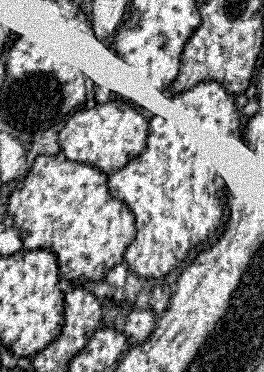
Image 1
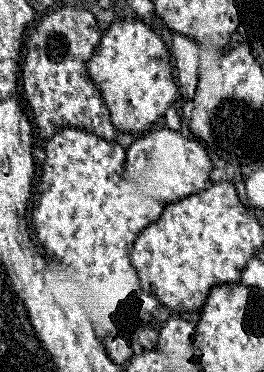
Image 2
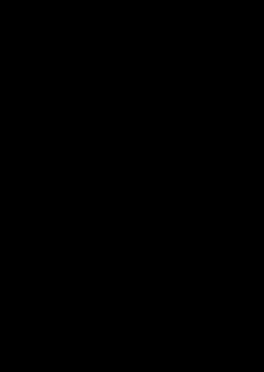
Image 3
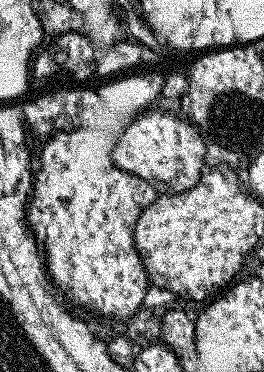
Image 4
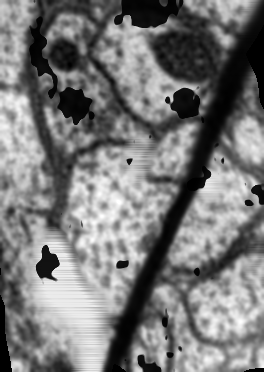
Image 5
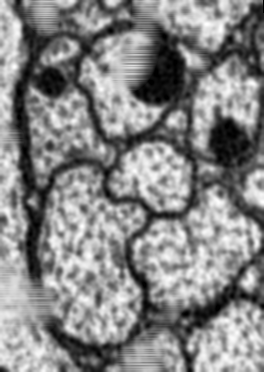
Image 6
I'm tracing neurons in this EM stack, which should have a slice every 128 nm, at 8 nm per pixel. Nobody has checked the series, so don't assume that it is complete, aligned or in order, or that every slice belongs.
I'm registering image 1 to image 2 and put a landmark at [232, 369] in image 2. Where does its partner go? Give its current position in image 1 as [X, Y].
[27, 337]

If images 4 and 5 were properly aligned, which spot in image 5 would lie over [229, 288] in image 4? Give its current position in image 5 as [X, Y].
[228, 259]

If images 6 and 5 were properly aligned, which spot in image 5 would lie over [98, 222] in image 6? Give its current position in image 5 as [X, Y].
[132, 206]

